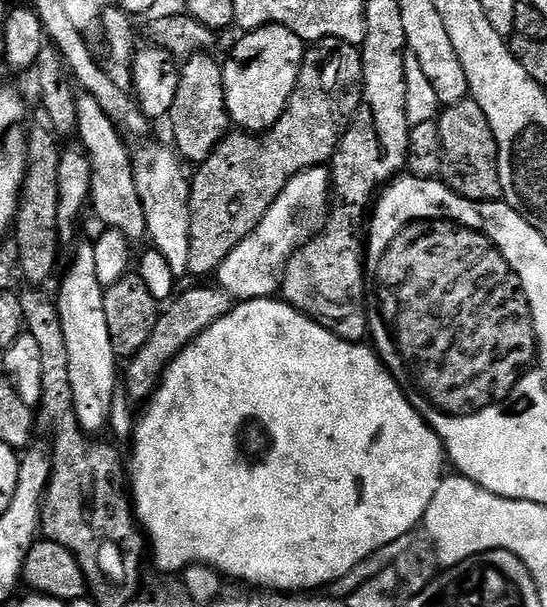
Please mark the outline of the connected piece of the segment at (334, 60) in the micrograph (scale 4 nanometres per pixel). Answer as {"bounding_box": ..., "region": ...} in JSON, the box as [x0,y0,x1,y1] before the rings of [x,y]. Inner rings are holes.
{"bounding_box":[188,38,363,280],"region":[[[326,38],[322,42],[316,42],[311,45],[306,52],[306,57],[302,59],[302,67],[300,68],[300,76],[296,88],[292,92],[292,96],[288,100],[288,104],[284,108],[284,112],[280,116],[280,120],[273,128],[261,134],[252,134],[249,132],[230,132],[219,143],[217,148],[206,157],[206,161],[197,167],[198,170],[192,174],[190,182],[190,247],[188,248],[188,271],[191,275],[195,274],[195,279],[206,280],[209,276],[217,275],[220,264],[224,264],[224,260],[228,260],[228,252],[232,252],[232,248],[236,248],[236,244],[240,244],[240,240],[244,240],[250,233],[260,224],[260,220],[264,220],[264,216],[268,212],[268,208],[272,208],[272,204],[280,196],[280,192],[284,192],[284,188],[292,181],[295,176],[302,174],[305,170],[310,170],[314,166],[326,166],[333,159],[334,151],[338,147],[338,143],[342,139],[342,135],[349,129],[350,123],[354,116],[358,113],[358,107],[362,102],[363,88],[363,62],[362,52],[359,47],[348,44],[339,38]]]}

